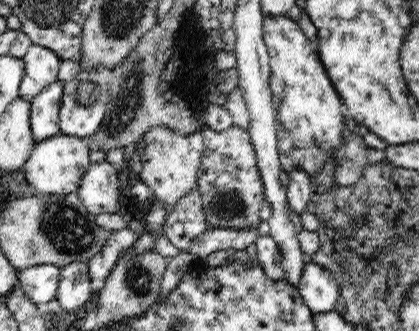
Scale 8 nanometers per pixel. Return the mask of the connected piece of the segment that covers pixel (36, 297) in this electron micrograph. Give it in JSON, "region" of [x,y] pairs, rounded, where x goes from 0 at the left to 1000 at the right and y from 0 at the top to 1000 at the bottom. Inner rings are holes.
{"region":[[[122,798],[72,804],[45,819],[45,864],[81,918],[115,915],[131,903],[141,816]]]}

